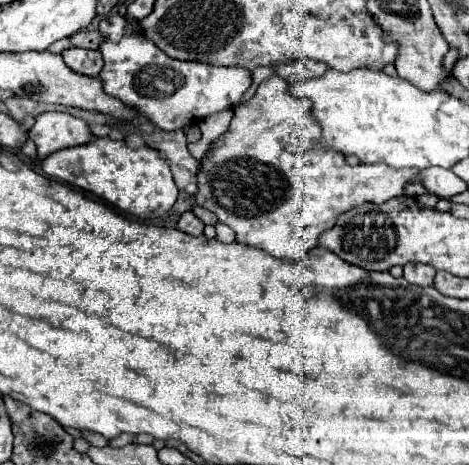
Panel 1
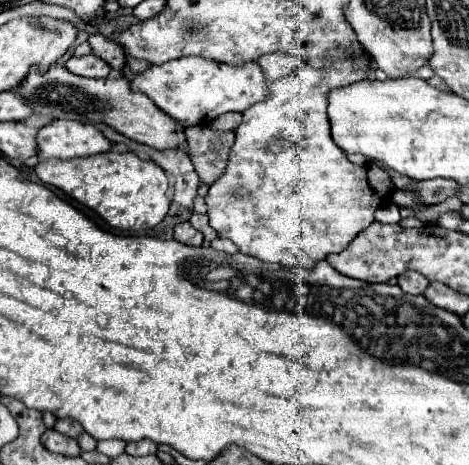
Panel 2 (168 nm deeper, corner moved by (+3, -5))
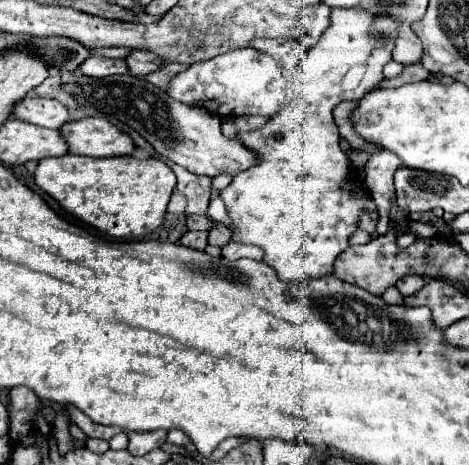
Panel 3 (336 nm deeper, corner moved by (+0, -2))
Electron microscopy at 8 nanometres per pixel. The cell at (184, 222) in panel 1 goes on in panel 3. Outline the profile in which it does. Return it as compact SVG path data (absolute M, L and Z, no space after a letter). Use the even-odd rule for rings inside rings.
M189 230L181 240L179 240L181 246L187 246L187 248L193 248L193 250L205 250L207 246L207 232L195 232L195 230Z

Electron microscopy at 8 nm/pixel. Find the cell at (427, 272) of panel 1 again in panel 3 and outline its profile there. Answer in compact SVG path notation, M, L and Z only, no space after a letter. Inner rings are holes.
M405 276L395 286L401 292L401 296L411 296L413 292L419 292L425 286L425 278L423 276Z

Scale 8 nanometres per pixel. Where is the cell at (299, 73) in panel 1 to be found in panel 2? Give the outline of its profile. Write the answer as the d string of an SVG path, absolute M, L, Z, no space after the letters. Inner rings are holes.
M270 53L270 55L264 55L258 63L260 63L262 71L266 73L268 85L270 85L272 81L278 81L278 79L282 79L282 77L292 75L292 73L302 65L302 61L300 61L298 57L282 55L282 53Z

